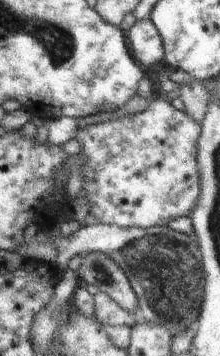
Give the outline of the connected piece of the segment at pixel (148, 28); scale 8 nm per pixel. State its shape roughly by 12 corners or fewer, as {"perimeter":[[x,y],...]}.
{"perimeter":[[150,19],[131,26],[126,43],[142,66],[163,62],[164,47]]}

